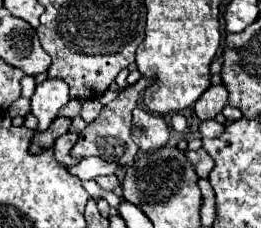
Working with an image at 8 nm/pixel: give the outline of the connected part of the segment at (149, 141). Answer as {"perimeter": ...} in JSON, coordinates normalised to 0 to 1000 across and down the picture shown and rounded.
{"perimeter":[[[521,474],[506,491],[506,579],[498,579],[498,596],[529,632],[536,658],[590,658],[590,649],[636,640],[644,596],[651,596],[651,561],[628,535],[628,518]]]}

